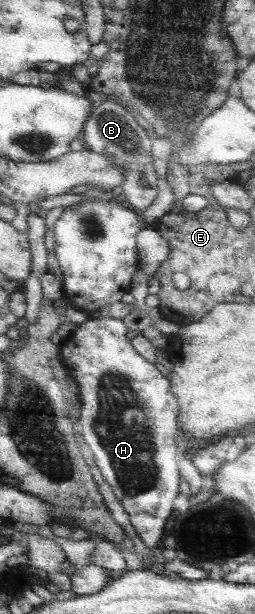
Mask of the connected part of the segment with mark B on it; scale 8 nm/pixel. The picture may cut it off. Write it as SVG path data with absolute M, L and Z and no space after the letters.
M103 102L101 106L92 109L91 116L87 119L83 129L83 145L89 151L97 154L111 155L127 164L125 180L121 185L123 192L120 199L126 199L130 209L145 211L155 198L159 196L159 178L153 166L151 155L152 141L147 132L137 124L137 120L117 102Z

